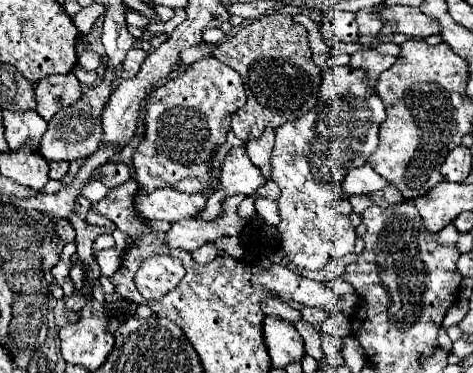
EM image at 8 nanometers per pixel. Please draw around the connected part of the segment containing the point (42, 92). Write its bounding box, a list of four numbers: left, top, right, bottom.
[36,71,82,121]

